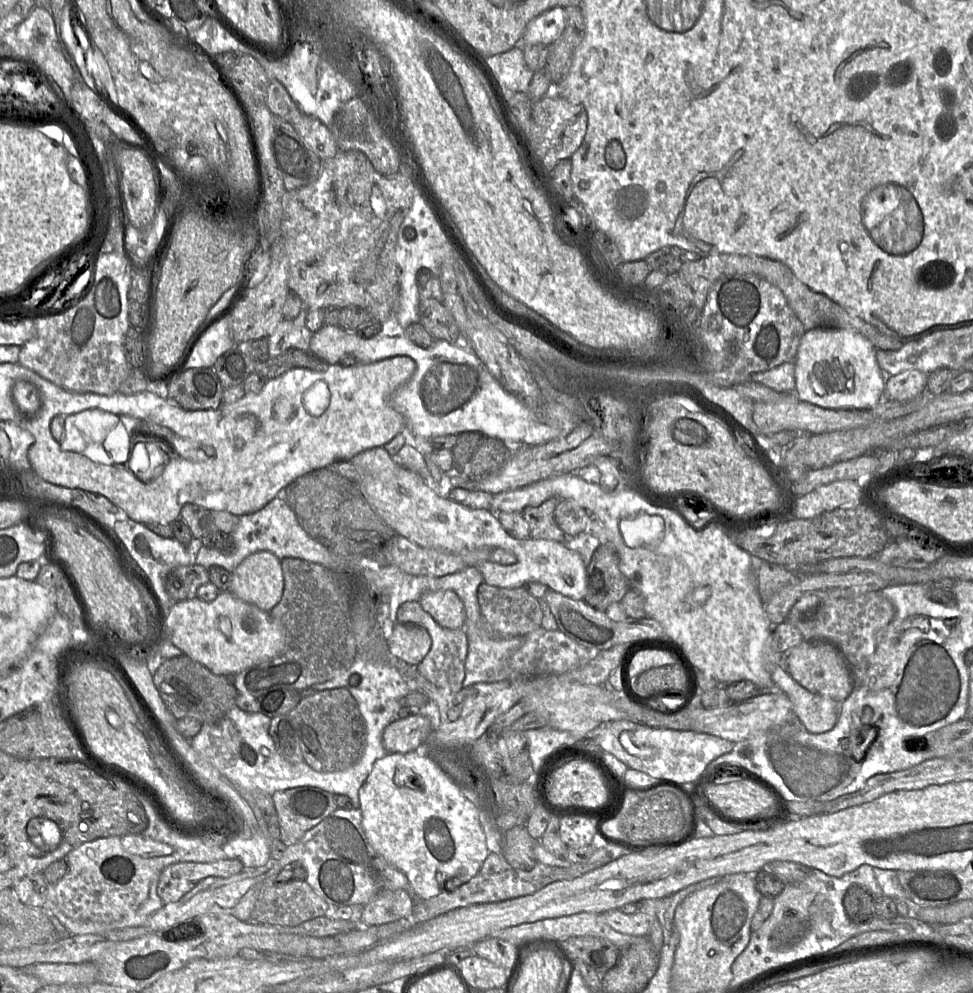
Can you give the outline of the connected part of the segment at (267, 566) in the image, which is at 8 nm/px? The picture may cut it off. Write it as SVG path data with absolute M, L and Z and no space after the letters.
M260 551L248 556L232 576L230 591L262 611L270 612L282 597L281 560L270 552Z

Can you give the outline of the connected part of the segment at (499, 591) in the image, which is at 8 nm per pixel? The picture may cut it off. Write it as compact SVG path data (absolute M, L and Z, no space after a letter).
M483 582L477 599L484 618L502 636L526 636L541 624L539 600L525 587L500 588Z

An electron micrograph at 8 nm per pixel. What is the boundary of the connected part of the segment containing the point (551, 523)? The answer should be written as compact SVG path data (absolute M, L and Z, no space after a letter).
M549 498L539 506L526 507L520 512L529 525L529 535L532 538L564 543L567 536L554 518L554 511L559 500Z

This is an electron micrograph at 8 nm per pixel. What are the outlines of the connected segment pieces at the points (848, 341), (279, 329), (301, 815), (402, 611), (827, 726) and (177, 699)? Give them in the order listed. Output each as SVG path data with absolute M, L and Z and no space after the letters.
M815 328L802 336L796 357L795 389L798 399L825 409L872 409L884 397L885 381L876 359L876 348L857 332L837 328Z
M305 307L296 318L284 318L267 337L270 358L276 357L290 348L309 351L313 332L306 326L307 313L308 309Z
M316 787L276 791L271 796L280 825L280 840L290 846L330 816L338 806L334 794Z
M418 601L404 602L397 611L398 623L412 623L425 628L431 638L431 647L424 659L416 666L417 670L432 684L449 692L463 688L465 661L468 654L468 639L464 628L447 629L441 627L433 617L425 612Z
M784 666L776 667L772 679L775 688L792 701L795 716L808 732L825 733L835 726L841 702L807 690L794 680Z
M184 654L164 660L154 672L153 681L166 707L178 720L192 717L202 724L220 721L235 706L239 694L232 677L217 675Z

